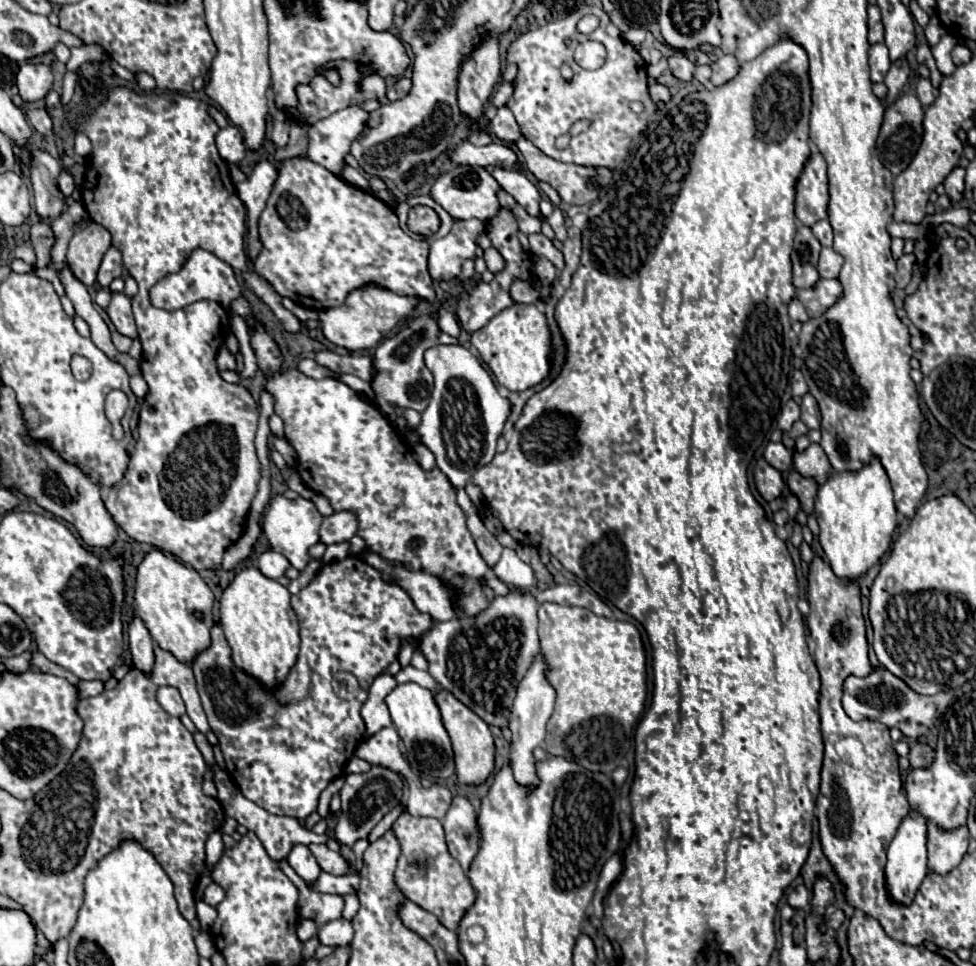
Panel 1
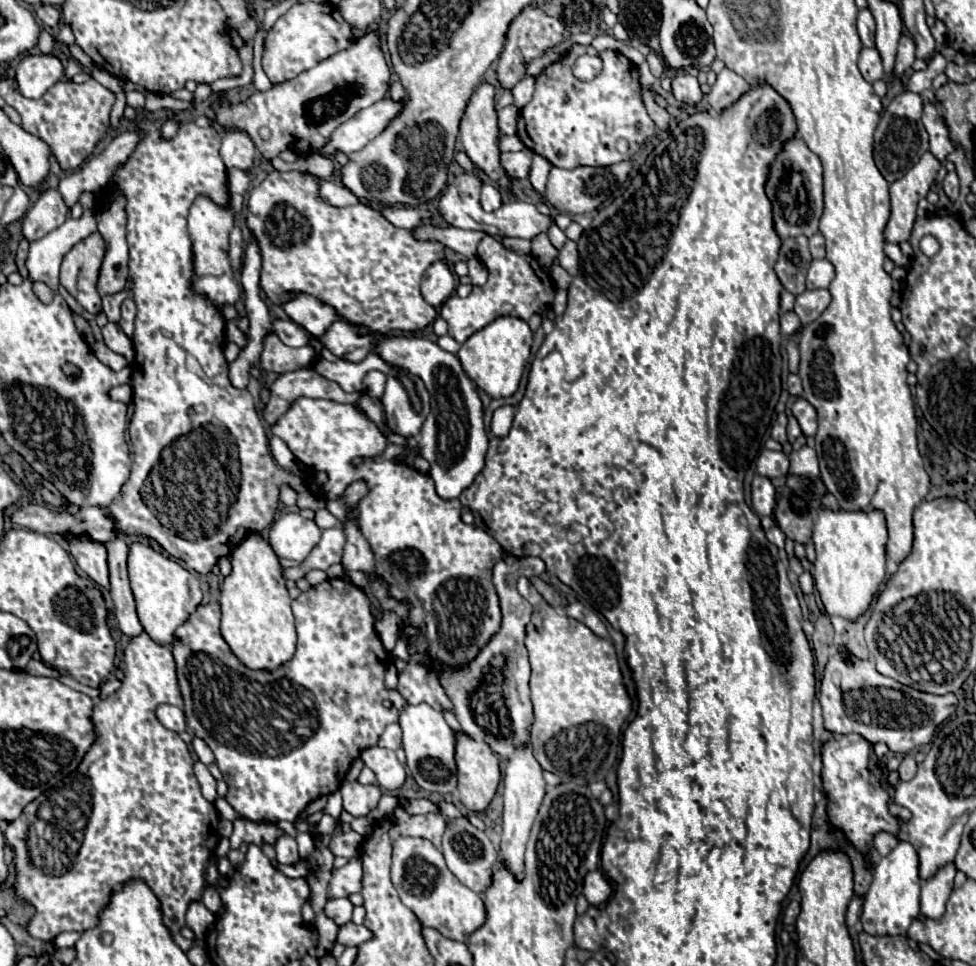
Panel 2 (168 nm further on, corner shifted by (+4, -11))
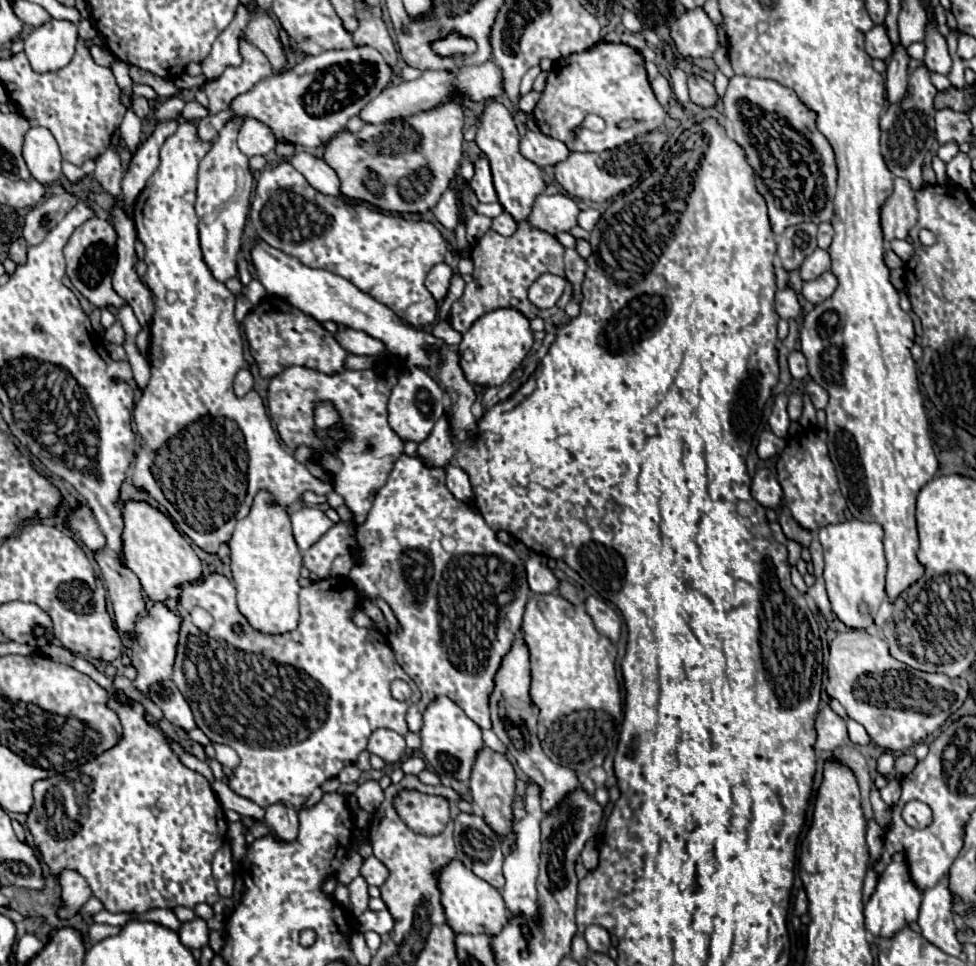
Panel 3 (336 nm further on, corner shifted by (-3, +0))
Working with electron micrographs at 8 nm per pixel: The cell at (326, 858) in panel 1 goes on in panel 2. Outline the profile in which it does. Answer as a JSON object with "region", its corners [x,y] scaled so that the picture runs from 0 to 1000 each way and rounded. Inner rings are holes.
{"region":[[[368,887],[358,889],[358,893],[353,898],[341,902],[341,908],[337,912],[337,924],[335,924],[335,929],[343,931],[343,929],[356,929],[356,927],[368,924],[370,918],[372,918],[370,908],[372,908],[370,889]]]}

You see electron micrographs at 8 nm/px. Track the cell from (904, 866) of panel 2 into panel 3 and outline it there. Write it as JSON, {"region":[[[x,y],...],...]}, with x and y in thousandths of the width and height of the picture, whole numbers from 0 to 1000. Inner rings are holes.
{"region":[[[922,880],[914,886],[912,894],[902,905],[900,917],[898,917],[893,930],[889,932],[889,936],[885,938],[887,961],[895,969],[912,971],[916,965],[924,963],[926,959],[930,959],[932,954],[936,954],[941,950],[943,936],[945,936],[945,921],[936,915],[934,907],[932,907],[932,896],[930,896],[930,890],[928,890],[928,882]]]}

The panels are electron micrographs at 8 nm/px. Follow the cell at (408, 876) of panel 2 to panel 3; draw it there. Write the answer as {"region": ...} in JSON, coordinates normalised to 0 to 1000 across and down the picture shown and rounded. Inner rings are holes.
{"region":[[[461,890],[449,905],[447,905],[449,921],[451,921],[451,934],[457,946],[457,952],[461,961],[467,967],[500,967],[506,969],[514,963],[514,959],[520,954],[518,950],[518,936],[512,928],[512,923],[486,907],[471,890]]]}

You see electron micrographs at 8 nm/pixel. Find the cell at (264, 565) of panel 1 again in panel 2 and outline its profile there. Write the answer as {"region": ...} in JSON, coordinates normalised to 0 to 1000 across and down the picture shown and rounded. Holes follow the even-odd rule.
{"region":[[[347,546],[331,548],[329,560],[321,566],[321,570],[315,575],[315,579],[304,587],[292,589],[292,597],[304,601],[321,589],[335,591],[339,585],[349,583],[349,577],[351,577],[351,548],[347,548]]]}

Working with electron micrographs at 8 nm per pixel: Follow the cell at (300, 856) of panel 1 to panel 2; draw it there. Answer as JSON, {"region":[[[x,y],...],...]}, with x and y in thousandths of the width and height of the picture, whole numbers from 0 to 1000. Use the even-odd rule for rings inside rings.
{"region":[[[290,862],[284,866],[282,871],[282,881],[284,881],[284,891],[286,893],[294,893],[300,895],[306,891],[306,883],[304,883],[304,873],[298,864]]]}

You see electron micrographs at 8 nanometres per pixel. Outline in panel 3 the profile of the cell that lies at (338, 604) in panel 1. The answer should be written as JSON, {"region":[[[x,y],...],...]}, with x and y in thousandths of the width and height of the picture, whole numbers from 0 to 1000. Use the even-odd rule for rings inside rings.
{"region":[[[217,594],[207,602],[191,607],[182,625],[186,648],[176,704],[195,729],[201,752],[217,768],[232,770],[246,783],[246,791],[240,795],[236,805],[236,816],[244,824],[262,830],[266,836],[275,836],[283,830],[309,836],[322,816],[330,814],[338,805],[344,805],[352,793],[367,787],[367,781],[375,776],[377,764],[383,756],[398,754],[416,762],[416,735],[420,729],[430,725],[426,708],[406,687],[393,656],[379,650],[367,650],[361,644],[361,636],[369,629],[371,619],[357,598],[332,598],[320,602],[307,611],[305,621],[307,646],[301,654],[287,658],[266,656],[252,644],[242,629],[240,602],[227,594]],[[199,627],[217,636],[219,646],[213,654],[205,654],[195,644],[195,631]],[[242,646],[248,650],[248,656],[238,652]],[[309,694],[314,698],[309,698]],[[406,702],[420,708],[420,725],[408,727],[402,723],[400,706]],[[324,708],[328,714],[324,714]]]}

